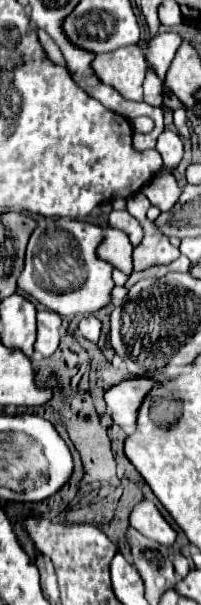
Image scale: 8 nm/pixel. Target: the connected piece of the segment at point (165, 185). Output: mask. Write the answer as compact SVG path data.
M158 175L152 181L148 181L148 185L144 185L144 189L140 189L140 193L144 193L150 199L150 203L156 205L160 211L168 211L178 201L180 187L178 187L174 175L164 175L164 177Z

